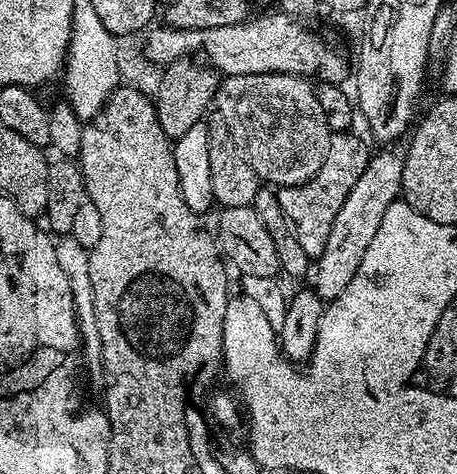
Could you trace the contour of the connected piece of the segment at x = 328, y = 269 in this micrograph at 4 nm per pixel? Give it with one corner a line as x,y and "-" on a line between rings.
379,149
371,156
365,165
365,173
357,177
357,185
345,197
345,205
337,213
333,221
333,229
329,233
329,241
325,245
325,253
313,263
313,290
319,294
320,299
330,301
341,297
345,293
345,285
353,281
353,273
365,258
365,249
373,241
377,229
381,229
381,217
385,217
385,209
393,205
403,190
403,158
395,149

